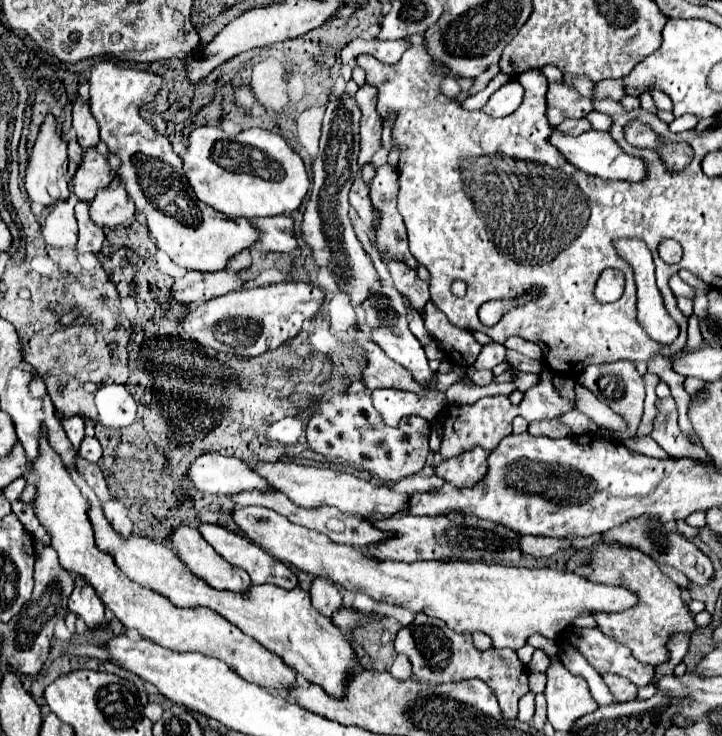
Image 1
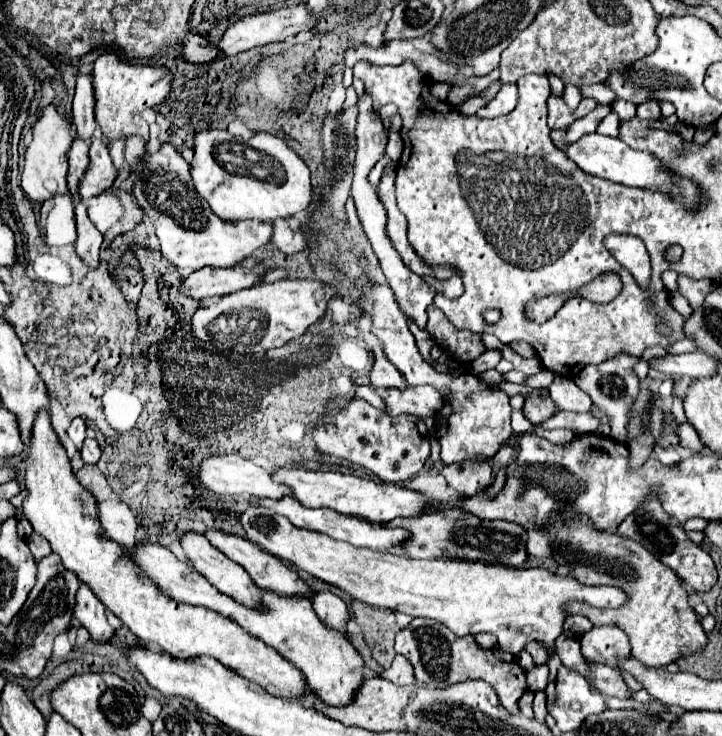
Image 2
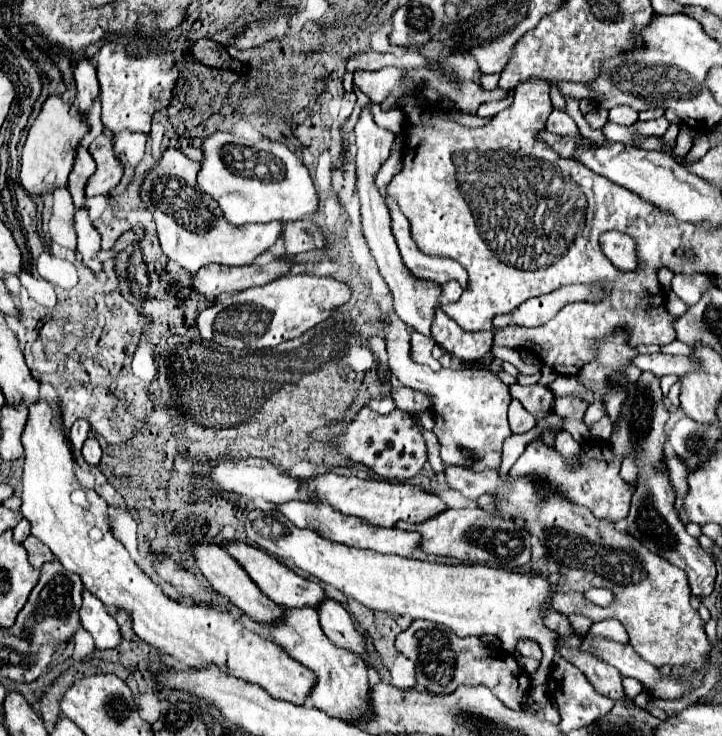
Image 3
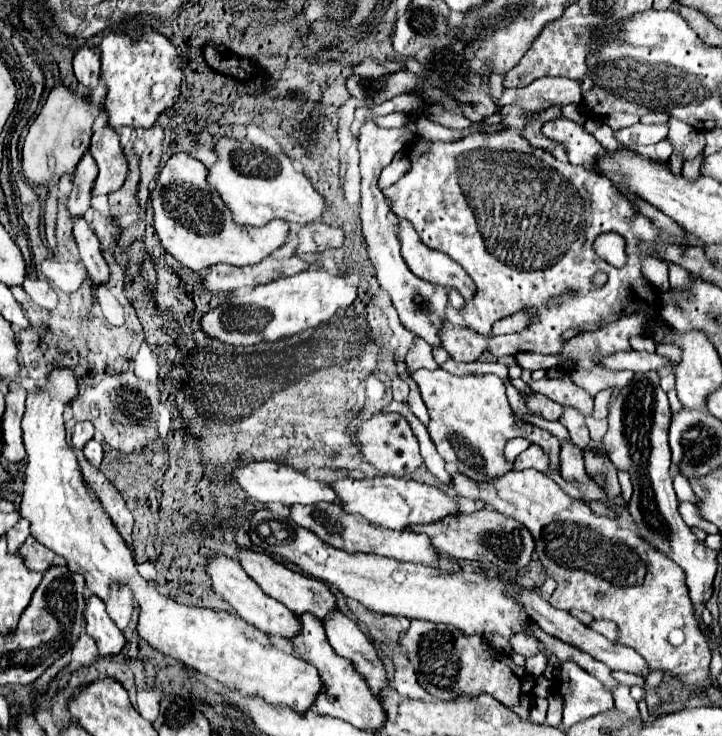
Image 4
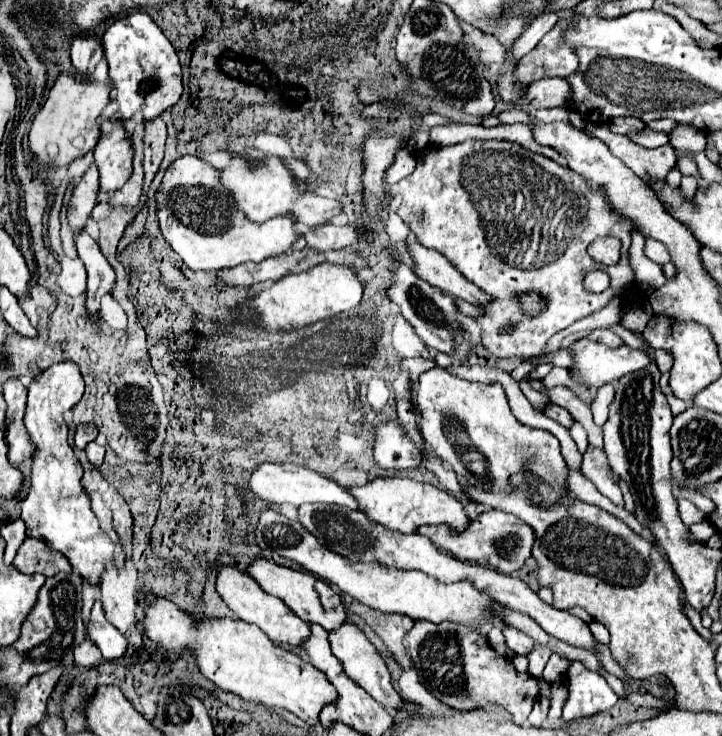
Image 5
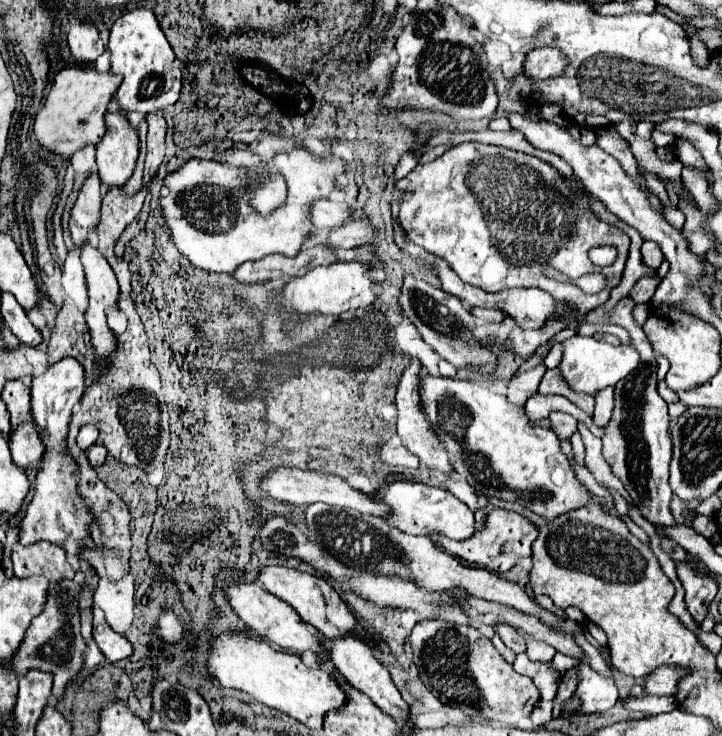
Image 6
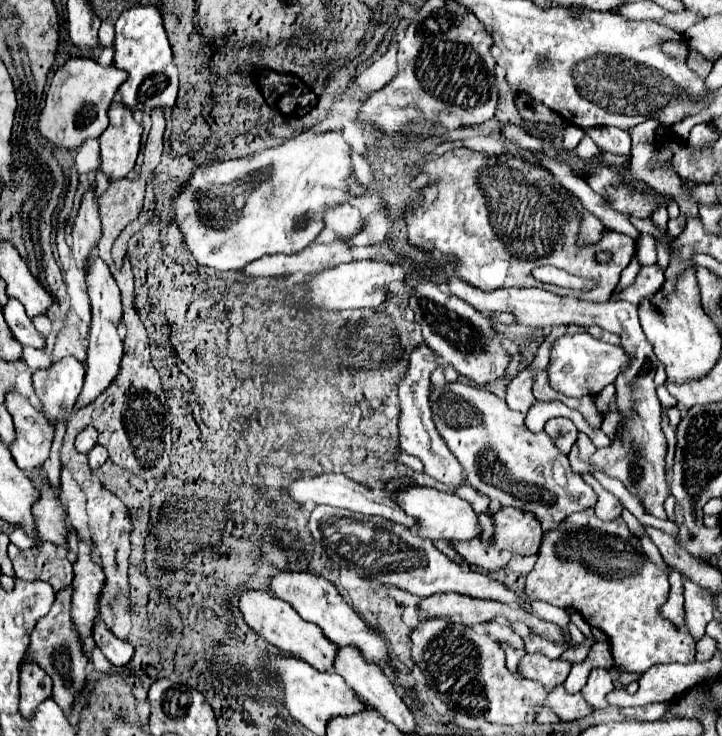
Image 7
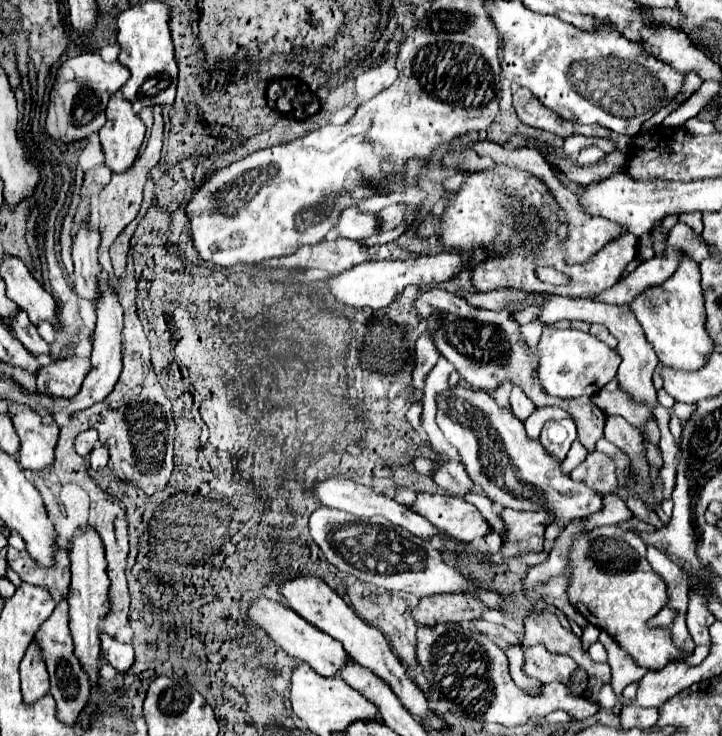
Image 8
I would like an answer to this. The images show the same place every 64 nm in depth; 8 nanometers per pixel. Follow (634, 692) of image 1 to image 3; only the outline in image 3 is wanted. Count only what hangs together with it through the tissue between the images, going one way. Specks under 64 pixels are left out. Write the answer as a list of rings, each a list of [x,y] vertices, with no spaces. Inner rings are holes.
[[[588,654],[588,680],[596,688],[596,692],[600,692],[612,700],[626,698],[620,672],[614,666],[598,660],[592,654]]]

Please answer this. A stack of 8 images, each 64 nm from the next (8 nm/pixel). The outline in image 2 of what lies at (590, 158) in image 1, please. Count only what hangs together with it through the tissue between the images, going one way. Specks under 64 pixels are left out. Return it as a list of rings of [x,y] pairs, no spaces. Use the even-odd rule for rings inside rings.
[[[584,134],[578,142],[572,142],[564,148],[564,154],[574,160],[580,168],[584,168],[584,172],[598,176],[598,178],[606,178],[612,182],[620,182],[626,186],[634,186],[634,188],[648,188],[648,190],[660,190],[660,192],[670,192],[676,198],[684,198],[682,202],[688,208],[696,208],[700,202],[700,188],[692,182],[692,180],[684,180],[678,176],[668,174],[662,164],[656,160],[656,156],[652,156],[650,152],[638,152],[628,148],[622,140],[618,138],[610,138],[610,136],[602,136],[602,134]]]

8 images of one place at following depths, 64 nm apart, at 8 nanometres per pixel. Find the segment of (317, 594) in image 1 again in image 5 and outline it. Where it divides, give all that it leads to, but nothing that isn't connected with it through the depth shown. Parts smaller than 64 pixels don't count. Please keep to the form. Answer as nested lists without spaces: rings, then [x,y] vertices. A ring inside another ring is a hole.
[[[344,622],[340,624],[338,628],[330,630],[330,646],[332,646],[332,652],[334,656],[344,664],[344,670],[346,674],[356,682],[360,684],[376,702],[384,704],[386,708],[392,708],[392,710],[398,710],[402,704],[402,698],[400,694],[394,690],[392,682],[390,682],[390,672],[382,660],[382,656],[378,654],[378,650],[370,644],[370,640],[366,638],[366,634],[352,622]]]

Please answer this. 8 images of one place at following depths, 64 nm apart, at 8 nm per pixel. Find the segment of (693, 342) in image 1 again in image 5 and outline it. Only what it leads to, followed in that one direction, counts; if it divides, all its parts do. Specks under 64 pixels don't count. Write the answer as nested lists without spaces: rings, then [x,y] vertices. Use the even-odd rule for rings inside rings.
[[[661,349],[654,351],[654,353],[656,364],[660,372],[662,374],[669,372],[674,363],[673,356],[669,352]]]

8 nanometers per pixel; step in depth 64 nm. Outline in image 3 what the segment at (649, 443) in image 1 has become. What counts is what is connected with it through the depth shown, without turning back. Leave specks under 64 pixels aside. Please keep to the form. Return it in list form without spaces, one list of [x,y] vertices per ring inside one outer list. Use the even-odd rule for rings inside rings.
[[[668,452],[666,458],[664,458],[664,466],[666,466],[668,474],[670,474],[672,484],[676,484],[676,490],[682,492],[682,490],[686,488],[686,480],[684,480],[684,476],[688,474],[684,462],[682,462],[674,452]]]

